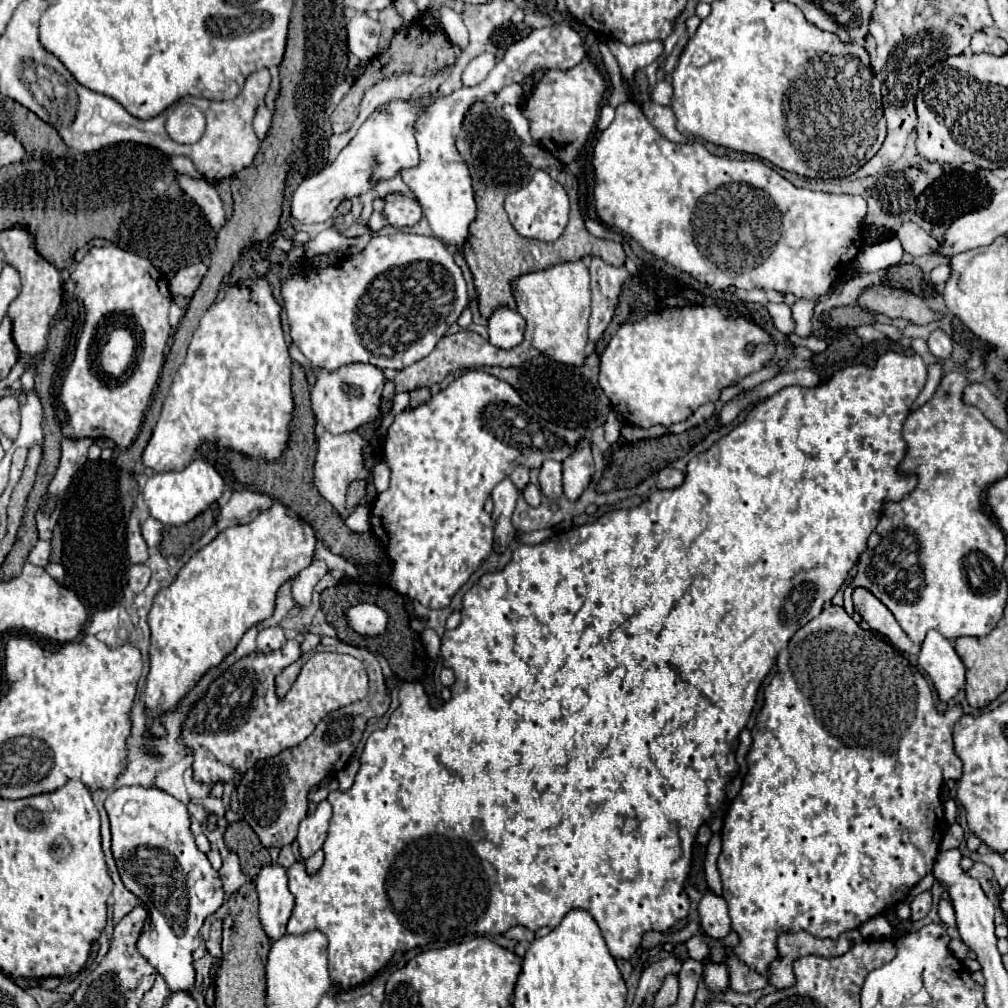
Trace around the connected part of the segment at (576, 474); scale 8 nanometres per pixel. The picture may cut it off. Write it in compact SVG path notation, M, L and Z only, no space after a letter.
M584 438L576 444L574 452L562 462L562 482L564 494L570 500L576 500L594 476L594 462L590 454L590 442Z

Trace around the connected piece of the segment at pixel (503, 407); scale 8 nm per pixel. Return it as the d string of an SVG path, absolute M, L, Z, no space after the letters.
M466 370L460 378L456 378L446 390L440 390L438 394L434 394L428 402L410 408L410 410L402 410L400 414L394 416L394 422L388 426L388 434L382 438L382 460L388 464L392 476L390 476L390 488L384 494L378 494L378 500L374 504L370 522L372 528L376 532L376 536L382 540L382 544L388 550L388 556L392 558L394 566L392 566L392 574L388 578L388 586L398 590L400 594L418 600L422 606L428 608L446 608L452 602L452 596L468 582L470 574L476 572L476 568L488 558L488 554L492 552L494 546L494 522L492 518L484 512L484 502L490 496L492 488L502 482L504 478L508 478L512 474L512 470L516 466L526 466L526 468L540 468L544 460L564 460L570 452L572 446L576 444L576 440L580 438L580 434L564 428L564 426L556 426L552 422L542 420L538 414L534 414L534 410L518 396L518 392L504 380L498 380L494 376L490 376L484 370Z

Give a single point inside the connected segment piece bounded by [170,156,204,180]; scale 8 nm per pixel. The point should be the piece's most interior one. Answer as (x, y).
(182, 164)

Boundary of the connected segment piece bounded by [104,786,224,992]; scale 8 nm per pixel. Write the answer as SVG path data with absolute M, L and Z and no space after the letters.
M128 786L114 790L106 800L112 828L112 854L124 886L148 910L148 932L140 934L140 954L164 976L170 990L192 990L192 952L200 946L200 928L224 902L218 872L206 860L190 832L186 804L158 790Z

